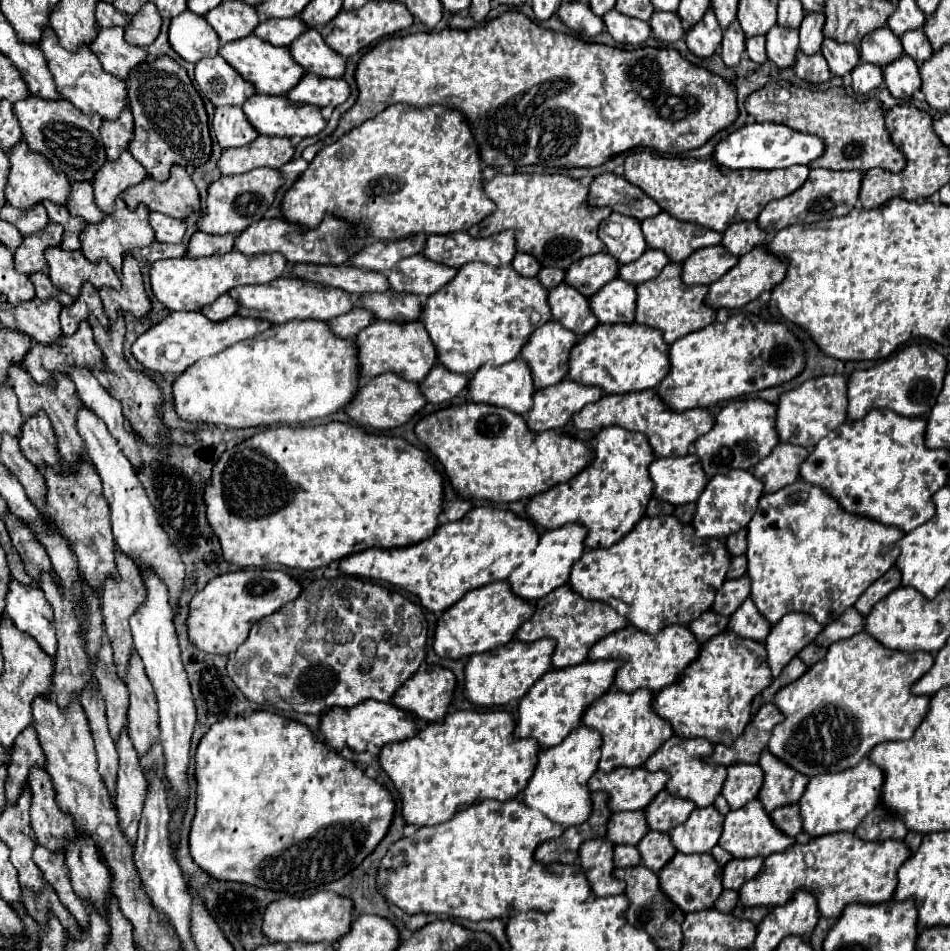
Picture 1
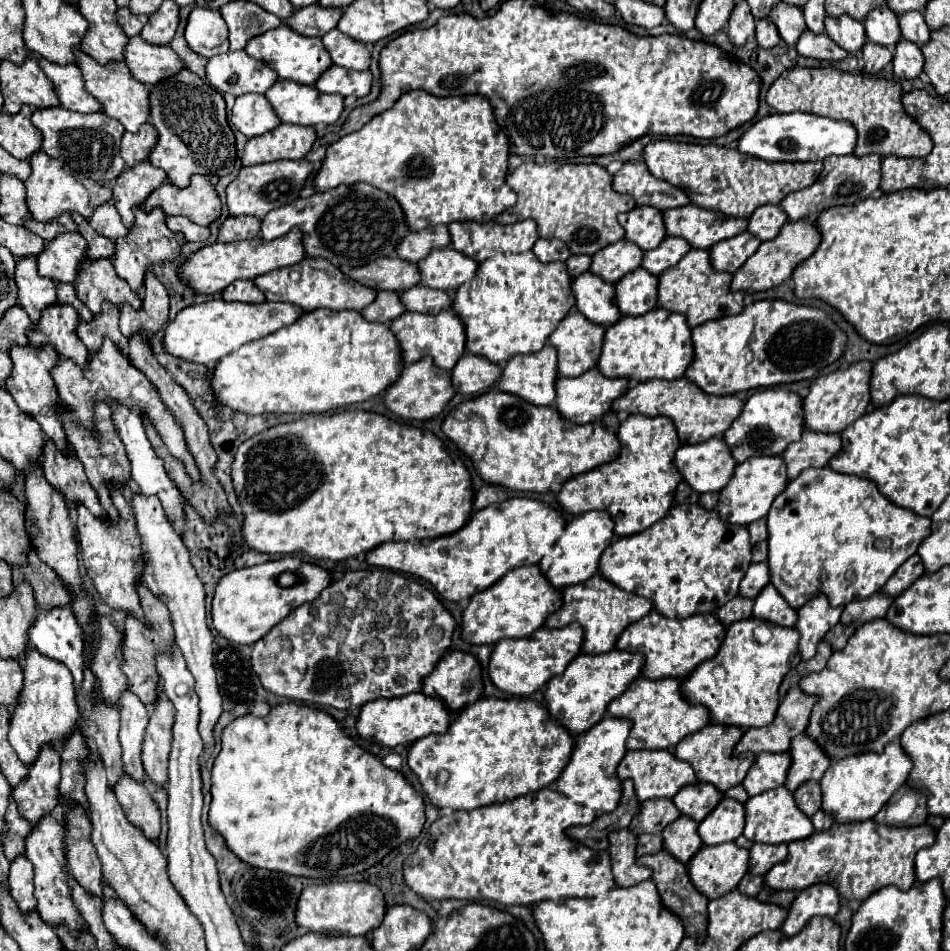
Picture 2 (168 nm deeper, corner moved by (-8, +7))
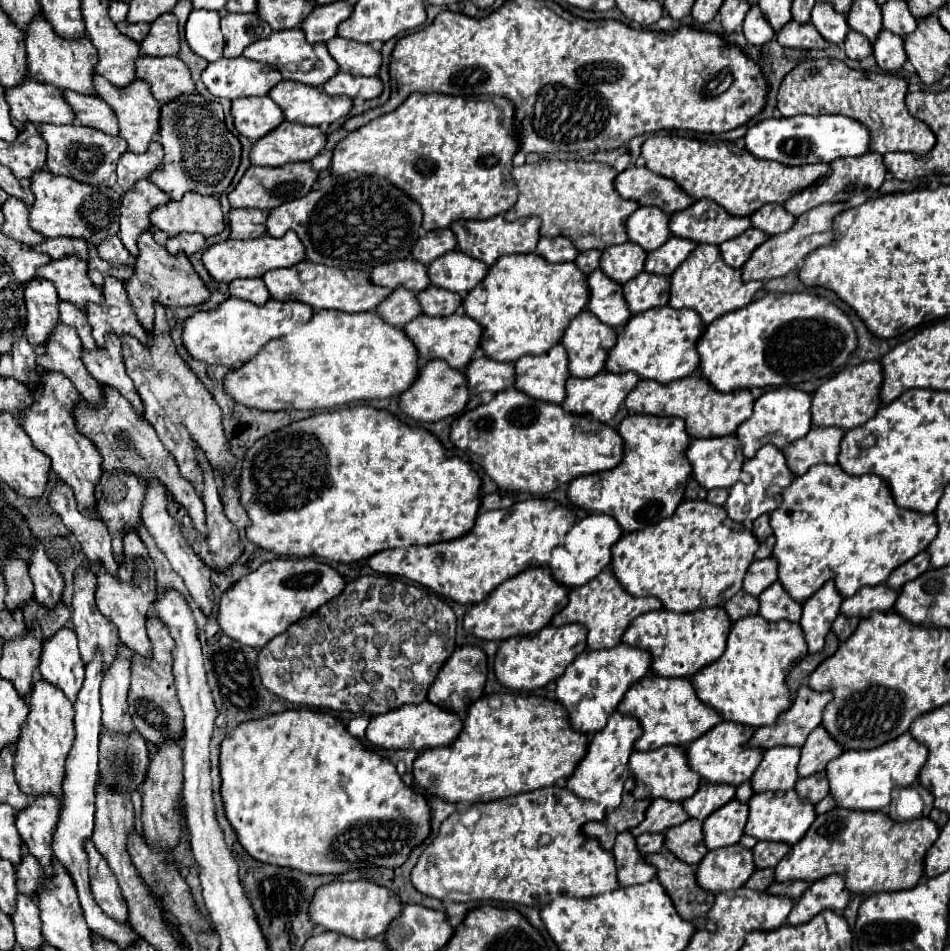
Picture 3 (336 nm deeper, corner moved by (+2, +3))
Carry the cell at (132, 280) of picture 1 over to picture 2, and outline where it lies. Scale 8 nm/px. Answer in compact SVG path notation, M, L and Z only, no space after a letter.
M147 270L145 272L145 296L139 310L131 308L129 304L121 306L121 332L123 336L131 336L133 332L157 332L169 320L169 294L165 286L157 280L157 276Z

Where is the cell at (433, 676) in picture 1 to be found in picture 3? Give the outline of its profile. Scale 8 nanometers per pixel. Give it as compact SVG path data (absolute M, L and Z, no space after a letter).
M461 646L445 662L437 680L431 684L427 696L433 704L437 704L441 708L447 708L453 712L463 712L463 710L467 710L467 706L471 702L481 698L485 682L487 682L487 654L477 646Z

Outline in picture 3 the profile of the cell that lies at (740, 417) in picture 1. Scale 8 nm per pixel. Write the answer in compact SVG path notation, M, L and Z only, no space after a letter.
M773 388L765 392L755 402L753 416L737 428L737 436L743 444L743 454L753 458L765 444L775 444L777 448L789 446L793 440L803 438L811 430L811 394L797 388Z

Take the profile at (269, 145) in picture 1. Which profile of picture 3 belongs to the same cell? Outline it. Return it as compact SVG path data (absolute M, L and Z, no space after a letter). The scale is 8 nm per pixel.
M283 122L267 136L257 140L251 150L251 164L259 166L283 166L287 162L309 162L325 148L327 136L319 126L303 126L295 122Z

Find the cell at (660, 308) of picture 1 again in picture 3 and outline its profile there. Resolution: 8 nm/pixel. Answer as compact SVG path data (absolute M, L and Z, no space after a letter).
M699 244L695 252L671 274L671 300L673 308L693 308L701 314L705 324L711 324L715 318L739 310L747 306L759 290L763 290L763 282L743 282L741 270L731 268L723 262L719 254L719 246L715 244Z

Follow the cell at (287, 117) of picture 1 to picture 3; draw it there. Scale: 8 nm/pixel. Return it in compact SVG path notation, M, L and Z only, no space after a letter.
M283 80L279 82L269 96L283 108L289 122L321 126L331 124L349 114L353 100L349 96L327 96L323 90Z

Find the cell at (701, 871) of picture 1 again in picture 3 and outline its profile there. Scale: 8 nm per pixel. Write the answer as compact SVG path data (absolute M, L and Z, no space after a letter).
M741 844L711 850L697 866L697 882L709 892L741 888L755 872L753 852Z

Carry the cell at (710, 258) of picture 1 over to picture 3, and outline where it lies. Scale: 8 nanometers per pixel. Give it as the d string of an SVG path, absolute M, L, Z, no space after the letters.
M749 228L747 232L743 232L741 236L737 236L735 240L727 240L723 242L721 248L721 256L729 266L735 268L743 268L743 264L749 260L751 252L761 246L765 240L769 240L769 234L757 230L757 228Z

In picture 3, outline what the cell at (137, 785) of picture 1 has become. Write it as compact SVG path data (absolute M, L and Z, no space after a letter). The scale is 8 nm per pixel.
M117 654L111 666L105 670L101 682L101 706L103 726L109 732L133 732L133 720L127 706L127 694L131 686L131 656Z

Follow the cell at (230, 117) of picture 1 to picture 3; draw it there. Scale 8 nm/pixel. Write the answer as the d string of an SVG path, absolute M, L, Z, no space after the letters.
M269 96L233 100L231 112L235 128L251 142L257 142L285 120L283 110Z

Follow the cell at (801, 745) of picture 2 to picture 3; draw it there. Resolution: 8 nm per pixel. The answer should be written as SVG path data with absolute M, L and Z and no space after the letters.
M815 728L811 736L807 738L803 750L801 750L801 762L799 762L799 776L811 776L815 772L823 772L827 762L837 758L843 752L841 744L837 744L831 734L825 728Z

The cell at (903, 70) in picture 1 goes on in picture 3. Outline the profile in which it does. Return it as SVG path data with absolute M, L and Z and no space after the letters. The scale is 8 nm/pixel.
M881 30L873 42L873 56L877 60L877 66L883 72L901 70L903 62L907 60L905 50L903 50L903 38L889 30Z

